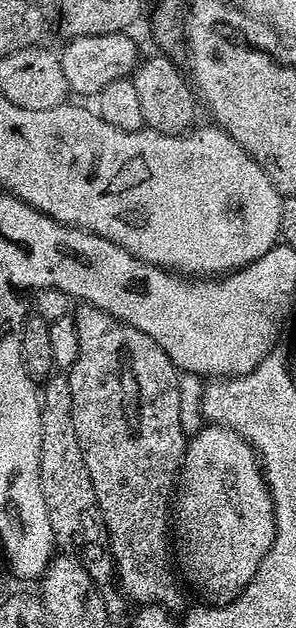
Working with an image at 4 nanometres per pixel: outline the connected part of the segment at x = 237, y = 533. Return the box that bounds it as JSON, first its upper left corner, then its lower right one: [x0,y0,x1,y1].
[173,425,275,607]

